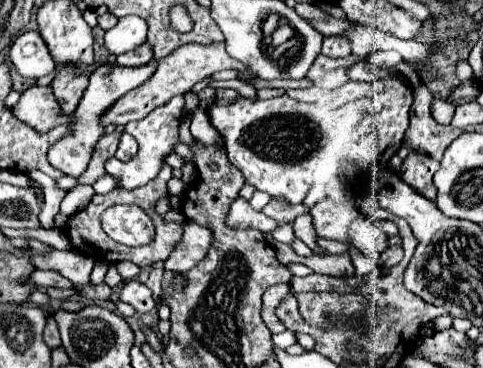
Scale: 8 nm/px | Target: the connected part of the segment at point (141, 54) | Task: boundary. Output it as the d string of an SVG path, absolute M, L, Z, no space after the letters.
M141 45L141 47L137 47L135 51L117 55L117 65L123 65L123 67L137 67L137 65L149 63L151 59L153 59L151 47L149 47L149 45Z

